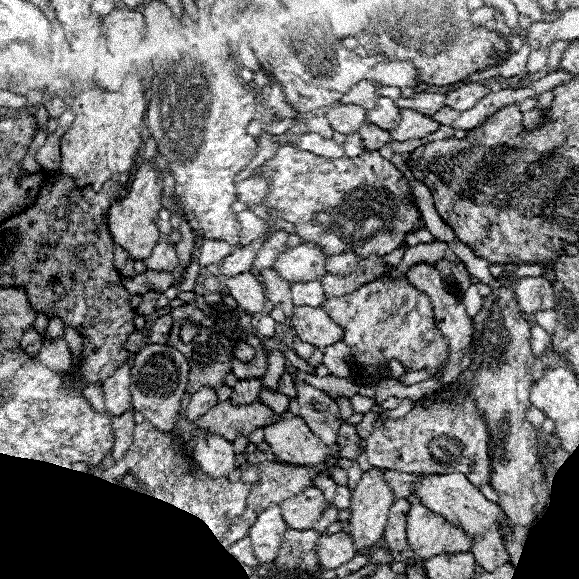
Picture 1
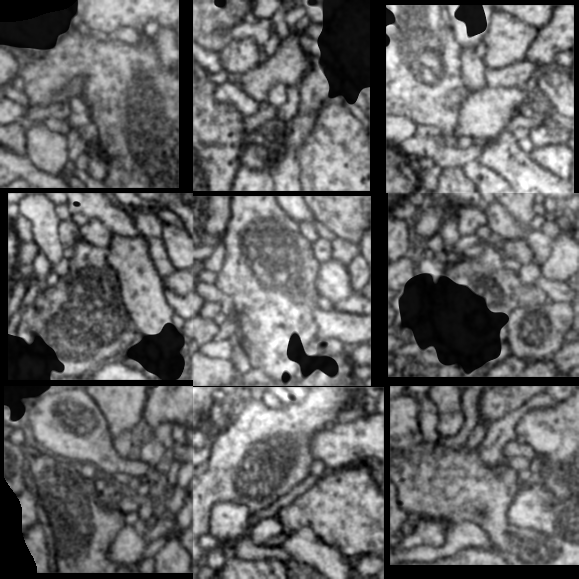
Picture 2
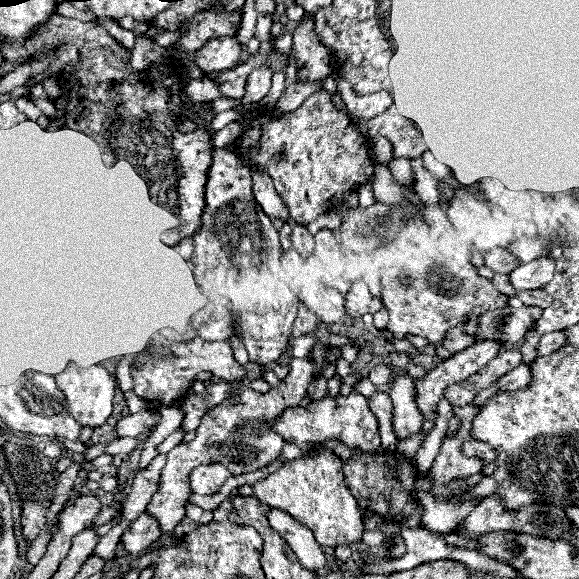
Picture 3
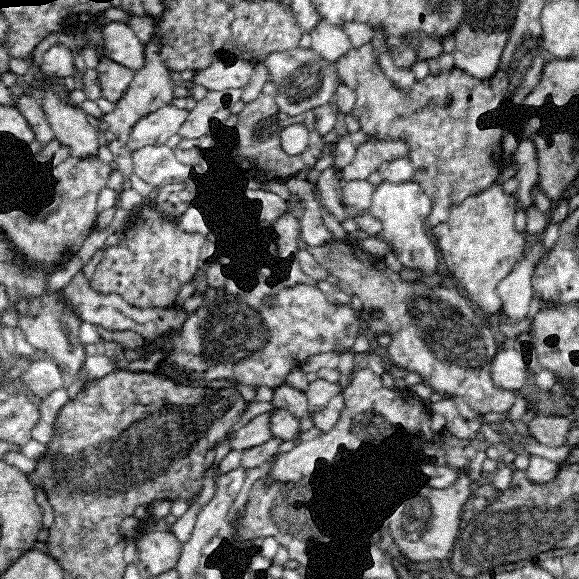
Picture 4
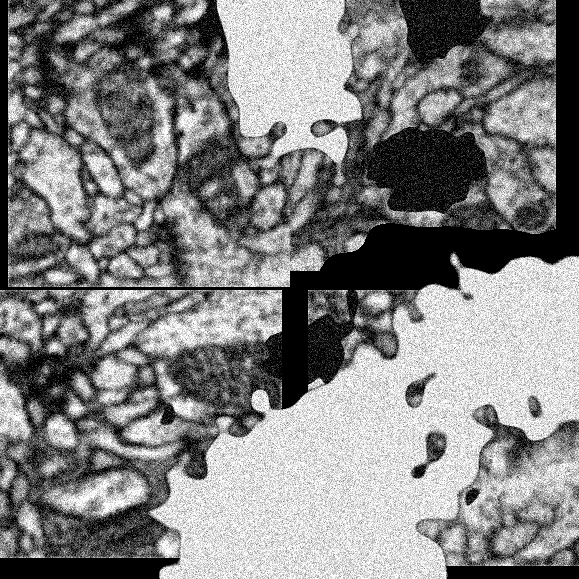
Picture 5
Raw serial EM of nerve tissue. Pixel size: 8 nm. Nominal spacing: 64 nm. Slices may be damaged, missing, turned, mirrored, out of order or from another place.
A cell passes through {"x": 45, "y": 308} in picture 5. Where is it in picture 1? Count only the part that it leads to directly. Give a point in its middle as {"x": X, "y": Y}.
{"x": 125, "y": 265}

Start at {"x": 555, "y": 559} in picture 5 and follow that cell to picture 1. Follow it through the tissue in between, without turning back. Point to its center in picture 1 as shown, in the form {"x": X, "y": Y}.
{"x": 116, "y": 399}

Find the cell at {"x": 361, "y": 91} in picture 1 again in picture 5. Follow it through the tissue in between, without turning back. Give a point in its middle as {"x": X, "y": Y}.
{"x": 122, "y": 266}

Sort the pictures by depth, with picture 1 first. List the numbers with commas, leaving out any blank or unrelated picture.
1, 4, 2, 3, 5

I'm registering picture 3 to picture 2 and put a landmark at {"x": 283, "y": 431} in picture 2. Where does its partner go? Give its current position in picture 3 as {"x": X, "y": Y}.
{"x": 264, "y": 410}

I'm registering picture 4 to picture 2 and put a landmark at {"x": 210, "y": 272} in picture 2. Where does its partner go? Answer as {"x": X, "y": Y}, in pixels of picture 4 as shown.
{"x": 260, "y": 391}

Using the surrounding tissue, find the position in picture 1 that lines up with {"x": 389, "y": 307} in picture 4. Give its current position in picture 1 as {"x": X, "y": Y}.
{"x": 212, "y": 155}

